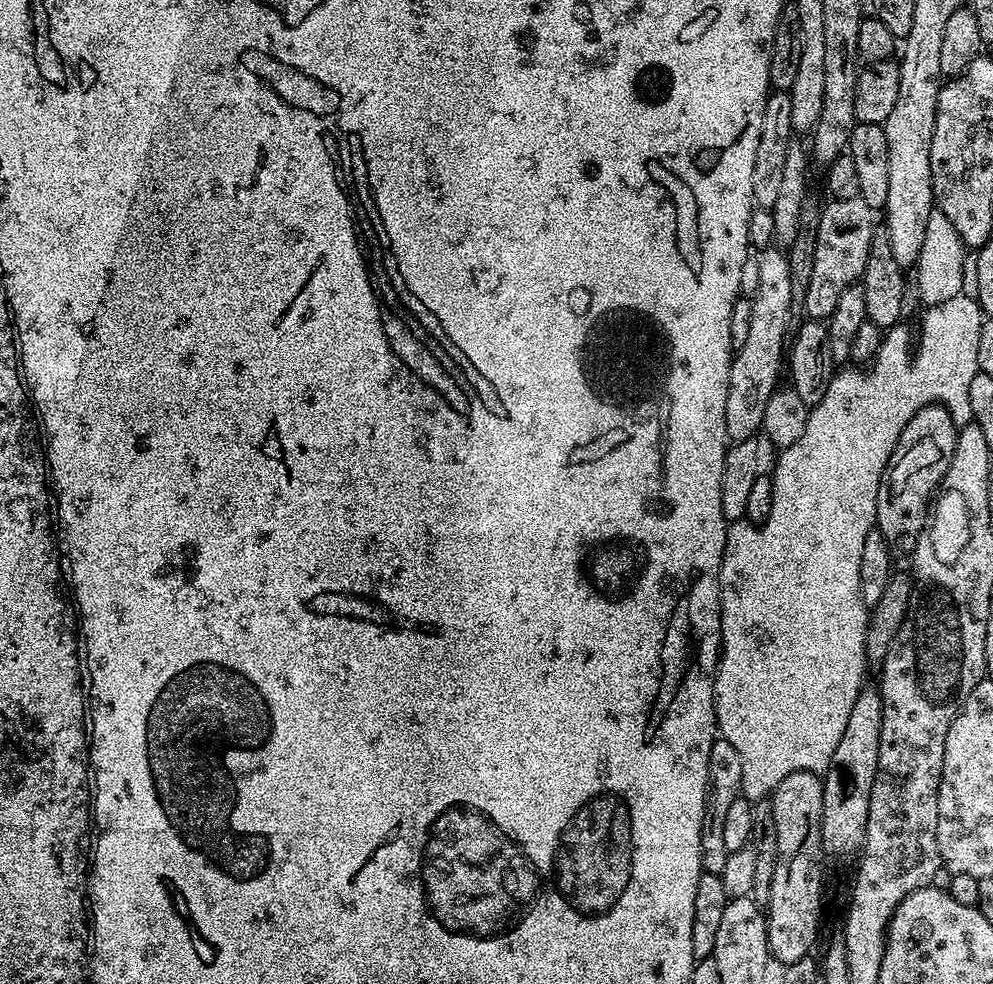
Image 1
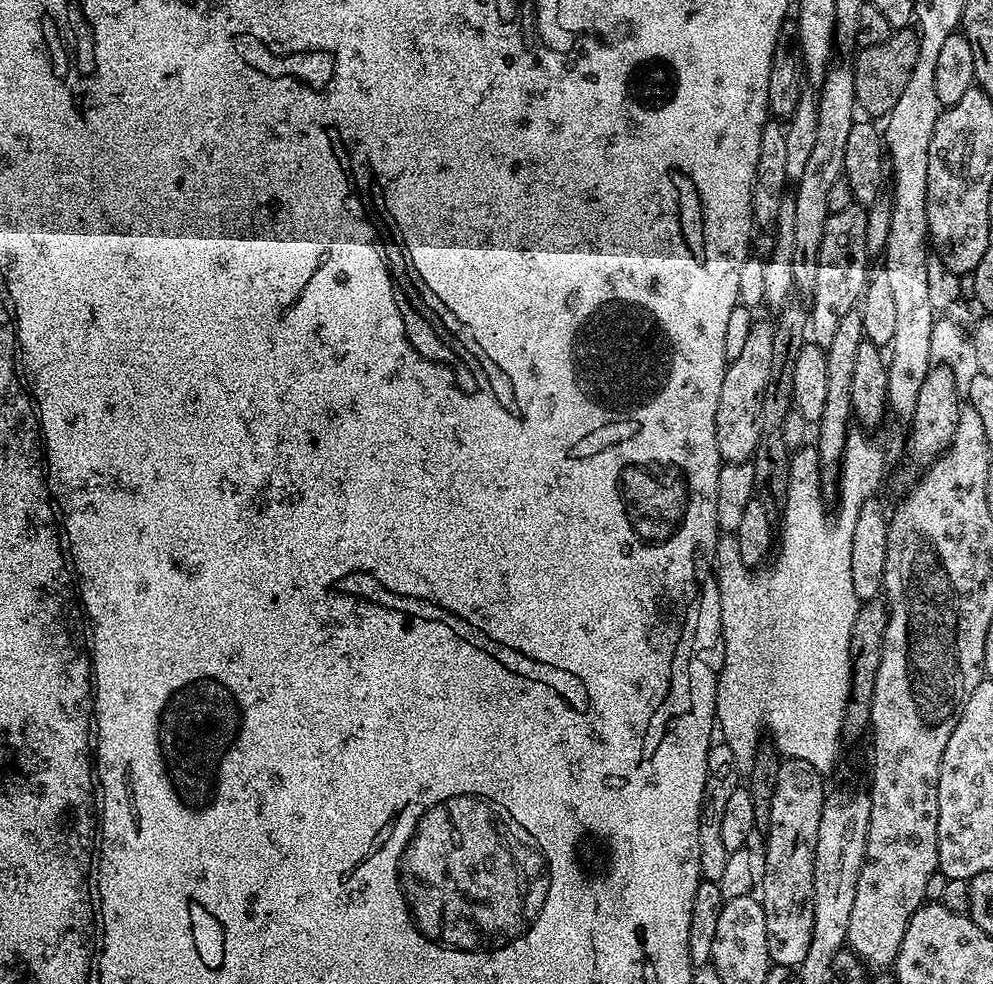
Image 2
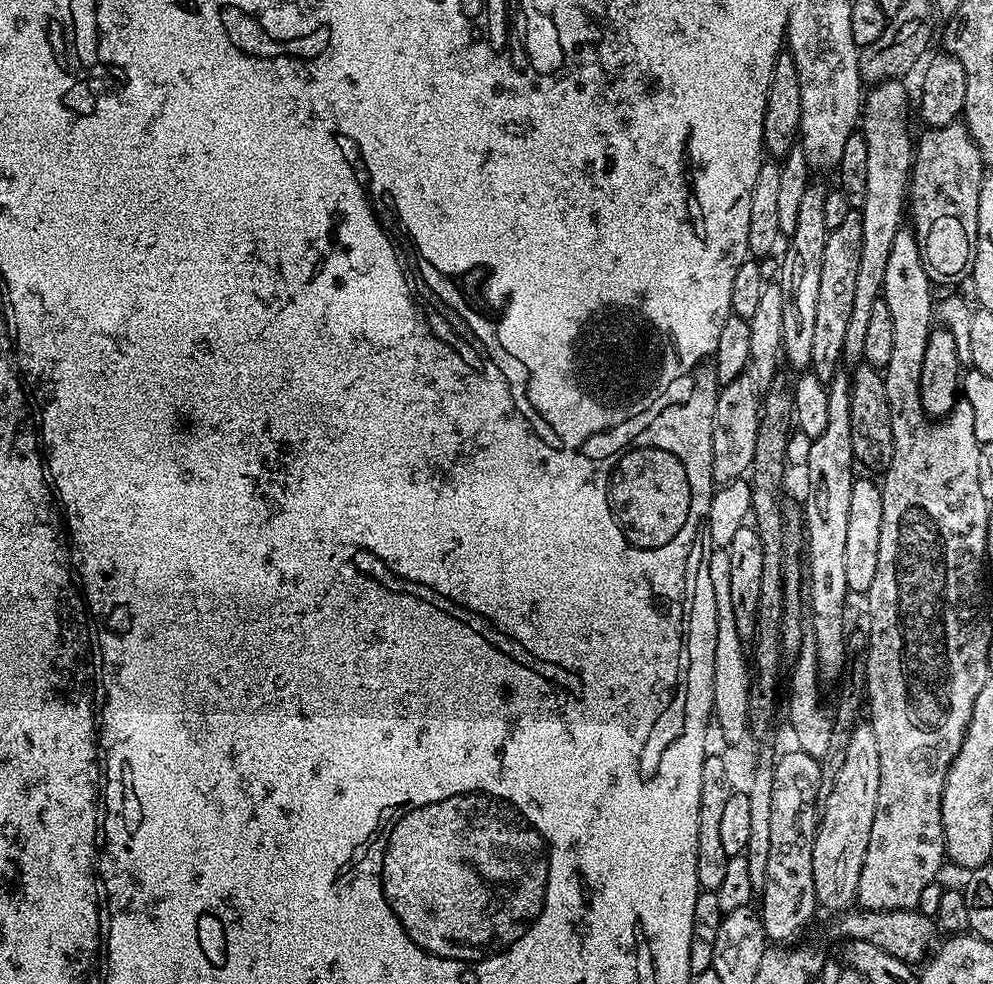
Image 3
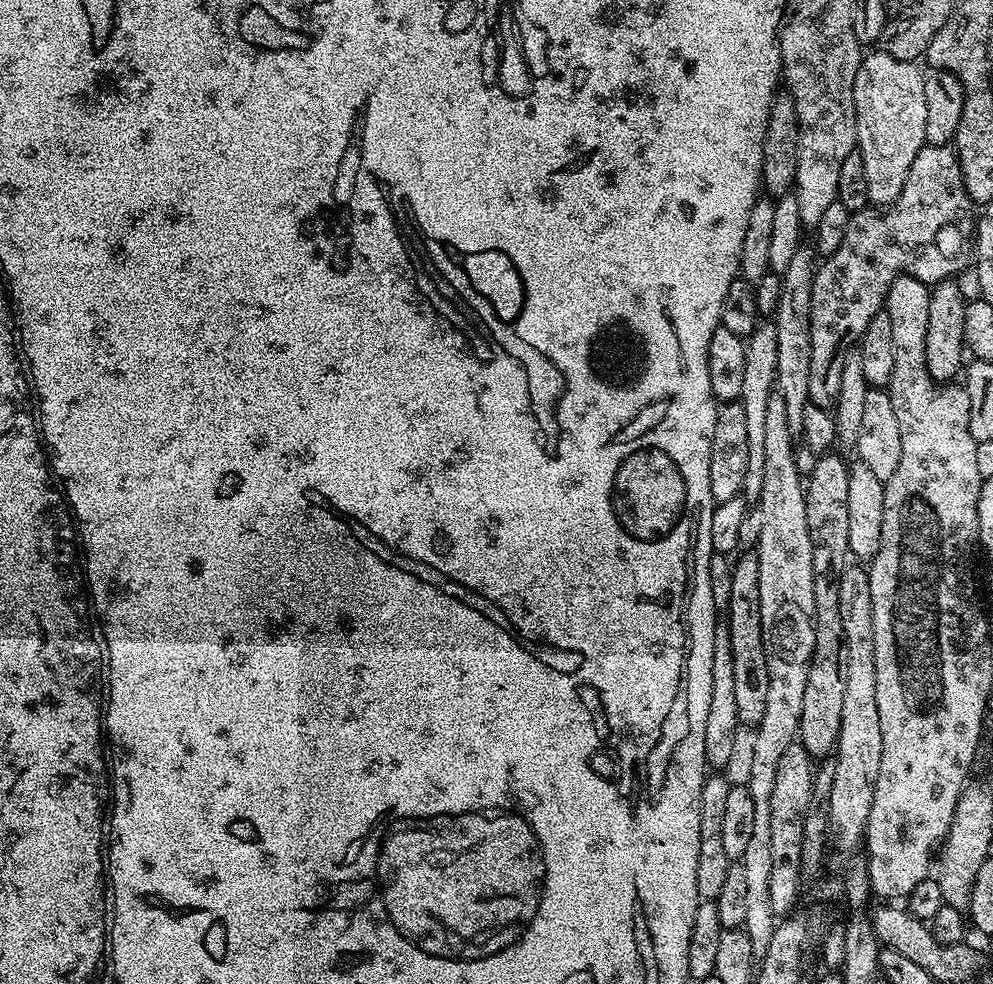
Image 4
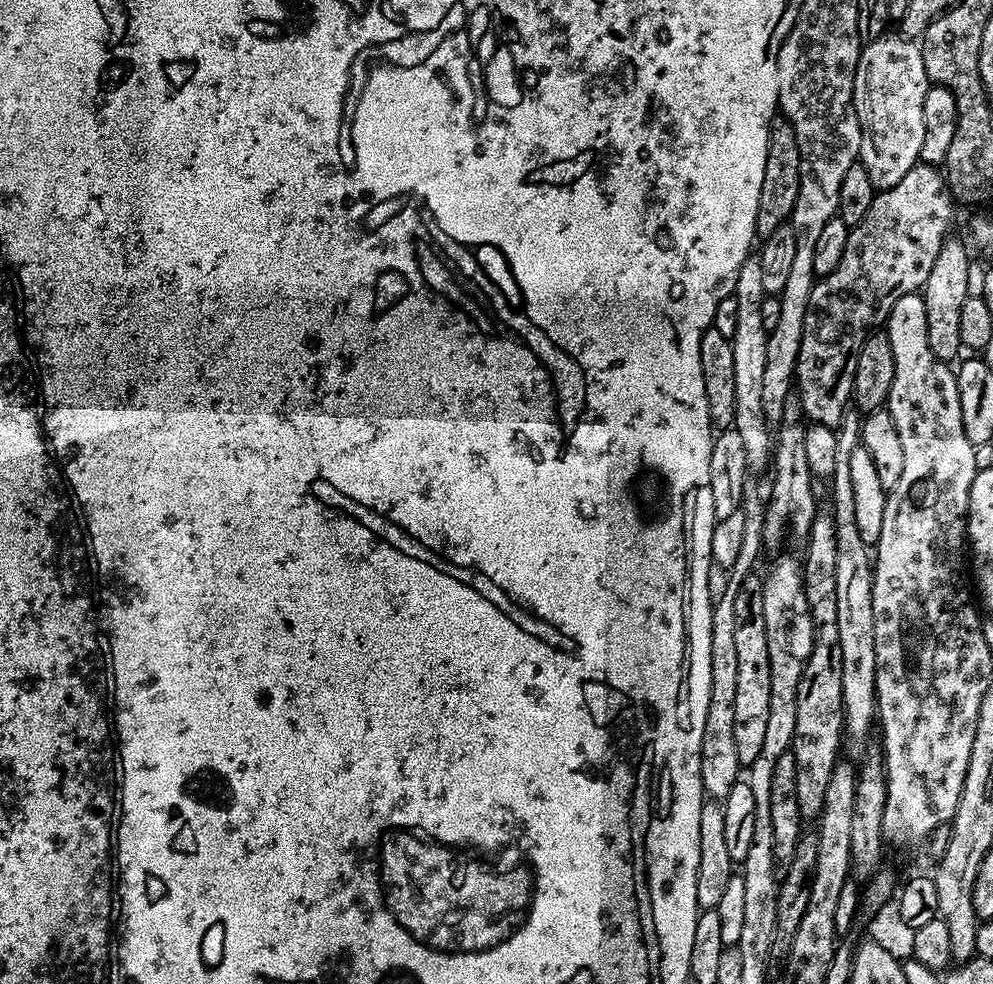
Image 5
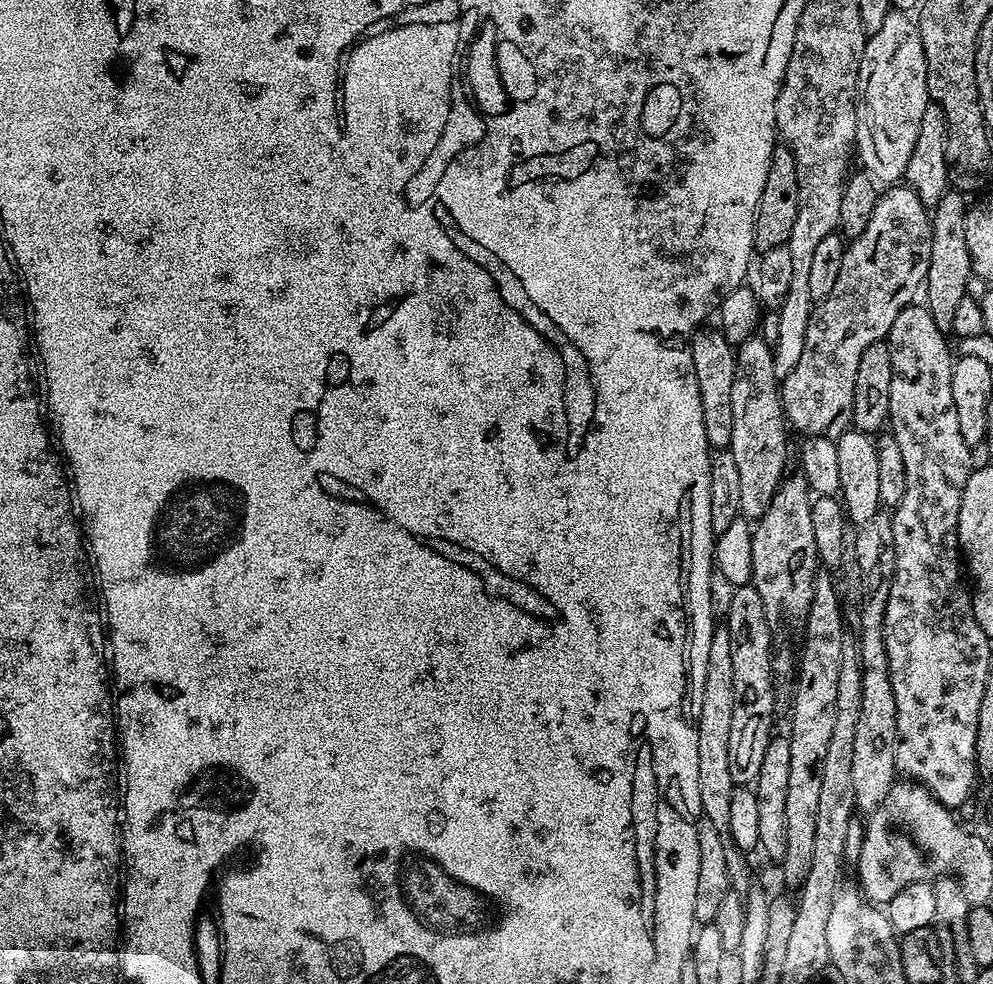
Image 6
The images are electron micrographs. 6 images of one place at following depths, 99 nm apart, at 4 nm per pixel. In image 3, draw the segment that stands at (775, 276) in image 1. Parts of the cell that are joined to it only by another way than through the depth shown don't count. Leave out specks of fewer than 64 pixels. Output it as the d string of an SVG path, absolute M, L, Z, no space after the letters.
M748 374L723 385L717 391L712 427L712 479L717 485L739 480L751 469L754 445L758 442L761 399L761 391Z

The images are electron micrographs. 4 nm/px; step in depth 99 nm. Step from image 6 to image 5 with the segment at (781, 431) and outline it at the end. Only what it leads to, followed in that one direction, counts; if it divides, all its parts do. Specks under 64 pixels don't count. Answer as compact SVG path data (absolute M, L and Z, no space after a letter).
M749 254L746 262L742 262L734 295L738 302L738 318L734 322L734 334L730 337L734 350L734 426L742 437L749 469L767 469L774 452L774 436L762 412L762 378L766 367L768 331L762 326L761 319L762 302L766 293L762 286L762 262L759 255Z

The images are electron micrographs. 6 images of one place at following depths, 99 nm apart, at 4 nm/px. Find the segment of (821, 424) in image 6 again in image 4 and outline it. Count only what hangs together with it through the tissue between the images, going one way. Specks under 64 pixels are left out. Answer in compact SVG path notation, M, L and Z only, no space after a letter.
M925 144L922 150L918 150L918 158L914 158L914 163L910 166L910 174L906 174L906 186L902 186L902 194L898 194L898 198L892 204L887 205L883 210L876 206L869 206L860 212L849 215L846 234L842 234L842 246L838 246L838 250L834 250L834 254L823 257L822 263L816 269L816 275L812 277L812 293L810 294L810 394L808 395L811 403L817 404L820 408L835 409L838 389L842 383L842 368L846 366L848 353L859 345L860 335L864 333L866 326L870 326L870 318L874 318L874 314L878 314L883 309L884 299L888 297L890 286L896 281L897 276L901 274L913 276L924 284L935 286L949 278L959 276L965 268L969 267L970 253L974 248L974 212L972 216L972 208L974 209L974 201L966 194L966 186L962 178L960 163L956 157L955 147L946 144Z

